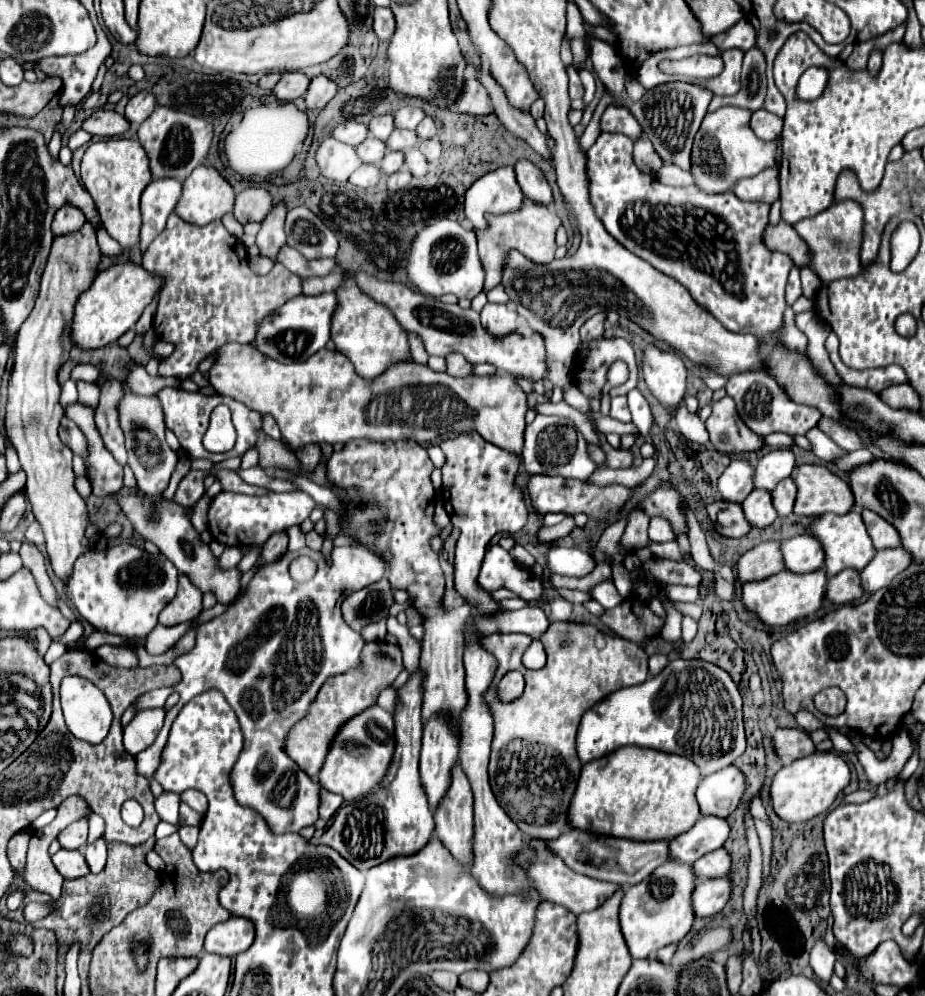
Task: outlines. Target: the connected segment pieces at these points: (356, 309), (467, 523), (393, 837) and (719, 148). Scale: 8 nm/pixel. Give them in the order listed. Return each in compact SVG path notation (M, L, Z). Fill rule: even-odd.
M345 283L345 287L337 289L339 309L333 317L331 339L345 357L355 365L355 371L365 379L375 379L385 373L391 365L411 361L407 331L395 321L393 313L385 307L375 303L371 297L359 291L357 285Z
M477 431L457 433L439 443L445 453L443 465L443 499L449 509L451 521L461 529L457 551L455 551L455 589L461 597L473 605L471 617L489 617L503 611L499 601L495 601L487 591L475 589L479 569L483 563L483 555L487 543L497 533L517 533L527 525L527 505L523 497L523 489L515 485L515 475L519 471L519 457L511 457L511 453L503 453L503 449L487 443Z
M417 669L403 687L397 689L395 703L395 753L391 765L379 785L369 795L343 805L331 827L319 837L319 845L339 851L359 871L367 871L395 855L411 855L419 851L433 835L433 813L427 805L427 795L419 779L419 749L421 749L421 705L423 705L423 671ZM367 853L379 853L367 859Z
M721 107L713 113L707 113L693 143L693 169L691 175L695 185L699 185L707 193L725 193L731 191L735 181L743 177L753 177L767 167L775 167L781 161L779 141L763 143L755 137L749 127L751 111L739 107Z

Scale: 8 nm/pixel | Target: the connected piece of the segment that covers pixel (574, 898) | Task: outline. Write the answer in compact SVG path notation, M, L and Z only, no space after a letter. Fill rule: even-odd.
M531 841L531 845L537 849L537 859L531 863L529 867L529 879L535 883L535 887L539 889L539 893L553 903L559 903L567 909L571 909L573 913L581 915L585 911L593 911L597 907L601 907L611 895L615 895L617 891L621 891L621 885L615 883L607 883L607 881L599 881L599 879L591 879L587 875L579 875L573 873L559 857L555 857L553 853L547 851L543 841Z

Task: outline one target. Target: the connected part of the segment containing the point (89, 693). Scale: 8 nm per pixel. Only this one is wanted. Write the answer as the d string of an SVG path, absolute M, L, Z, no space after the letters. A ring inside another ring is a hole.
M65 677L61 683L61 705L69 731L87 743L93 741L93 729L97 725L99 691L93 683L81 677Z

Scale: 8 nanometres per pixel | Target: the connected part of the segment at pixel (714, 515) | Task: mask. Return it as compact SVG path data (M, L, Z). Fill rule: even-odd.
M715 501L707 505L709 519L715 527L715 531L723 537L743 537L749 533L751 525L747 525L747 519L743 517L741 505L723 505L723 501Z

